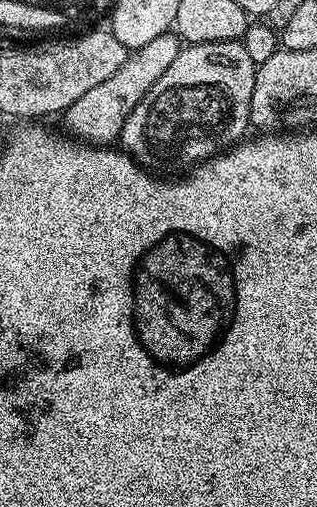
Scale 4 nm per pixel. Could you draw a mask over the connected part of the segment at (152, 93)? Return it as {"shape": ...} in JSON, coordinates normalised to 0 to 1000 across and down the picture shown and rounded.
{"shape":[[[760,79],[640,83],[574,93],[552,122],[527,130],[514,154],[502,154],[502,162],[464,178],[451,201],[413,217],[375,270],[379,290],[448,331],[495,343],[558,343],[719,300],[782,262],[773,258],[789,258],[792,178],[804,178],[808,144],[811,128],[798,126]]]}

